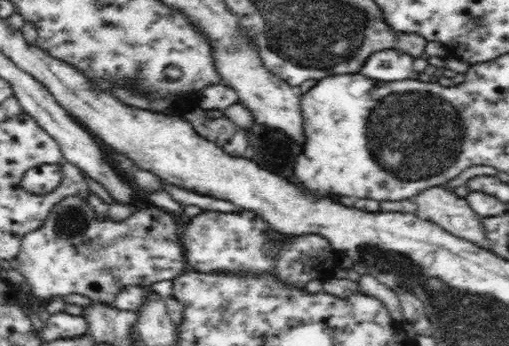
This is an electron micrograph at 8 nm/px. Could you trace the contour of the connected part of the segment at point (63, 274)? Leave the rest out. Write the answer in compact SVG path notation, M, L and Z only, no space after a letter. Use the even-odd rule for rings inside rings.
M67 196L57 202L40 230L27 234L16 257L26 285L41 300L79 294L95 303L113 305L127 286L145 288L182 276L189 270L180 240L180 221L157 206L137 208L123 222L97 219L88 200Z

